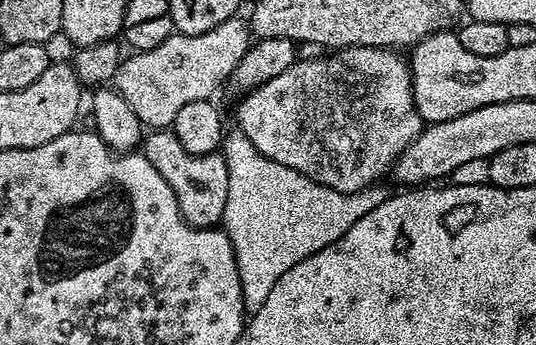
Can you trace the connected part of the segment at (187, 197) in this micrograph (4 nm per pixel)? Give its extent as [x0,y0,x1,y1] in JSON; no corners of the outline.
[142,129,230,227]

